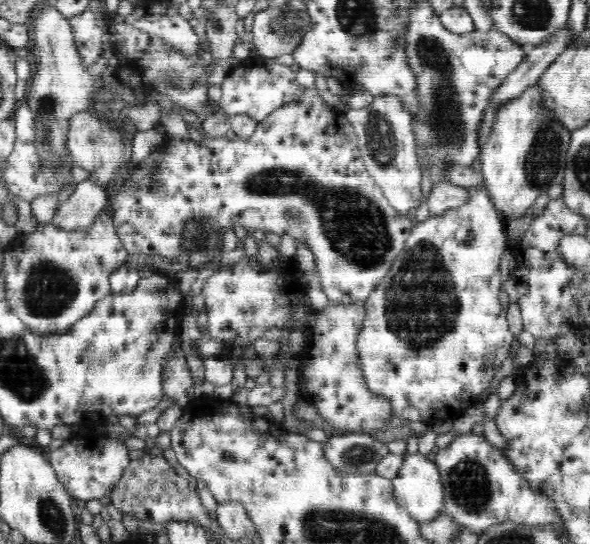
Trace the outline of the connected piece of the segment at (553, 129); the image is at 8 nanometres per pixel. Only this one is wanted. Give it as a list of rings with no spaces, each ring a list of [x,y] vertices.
[[[535,86],[509,100],[495,114],[488,140],[481,146],[480,164],[485,187],[501,217],[521,219],[537,197],[554,184],[564,184],[572,131],[565,128],[542,104],[544,92]]]

